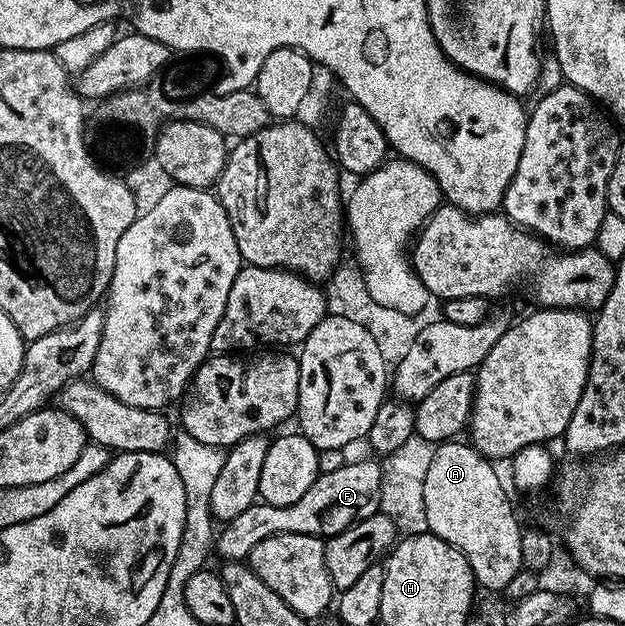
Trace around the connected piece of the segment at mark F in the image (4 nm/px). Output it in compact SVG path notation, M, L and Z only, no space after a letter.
M352 461L337 469L325 468L310 483L310 491L286 507L257 503L246 507L242 515L223 522L214 542L215 556L224 561L247 562L252 549L270 535L314 535L327 539L346 531L354 523L372 517L380 508L380 484L383 481L379 461Z

